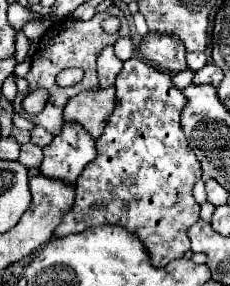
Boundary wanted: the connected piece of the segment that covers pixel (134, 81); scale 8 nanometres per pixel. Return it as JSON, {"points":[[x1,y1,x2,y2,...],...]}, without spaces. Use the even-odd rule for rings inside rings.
{"points":[[129,59,123,63,123,69,119,71,117,75,117,81,115,81,115,111,111,113,109,121,107,121,107,127,103,131,103,135,99,137,99,143,97,143,97,159,91,161,91,165,87,165,87,169,79,175,77,183,75,183,75,201,71,205,71,209,67,213,63,213,61,217,61,223,55,227,53,231,53,237,67,237,71,233,81,233,89,227,97,227,97,225,119,225,119,227,125,227,129,233,133,233,135,237,141,239,141,243,145,245,147,253,149,253,149,259,151,259,151,265,155,267,165,267,169,261,173,259,179,259,183,257,185,251,189,251,189,241,187,241,187,229,189,225,193,225,197,219,199,219,199,205,195,203,193,195,191,195,191,189,195,185,197,179,201,179,201,169,199,169,199,163,195,161,195,153,191,153,191,147,187,145,185,137,183,137,183,131,181,131,181,125,179,125,179,119,181,119,181,111,185,109,187,105,187,97,183,95,183,91,179,91,173,81,171,81,171,75,169,73,163,73,163,71,157,71,155,67,149,67,145,65,143,61,139,59]]}

